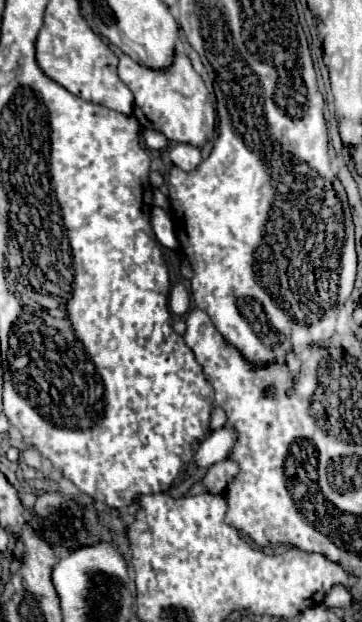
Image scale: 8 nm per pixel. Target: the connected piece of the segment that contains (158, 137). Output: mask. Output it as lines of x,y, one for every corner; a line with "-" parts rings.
145,130
143,136
145,136
145,144
147,144
149,148
153,148
153,150
161,150
161,148
167,146
167,138
165,138
161,132

